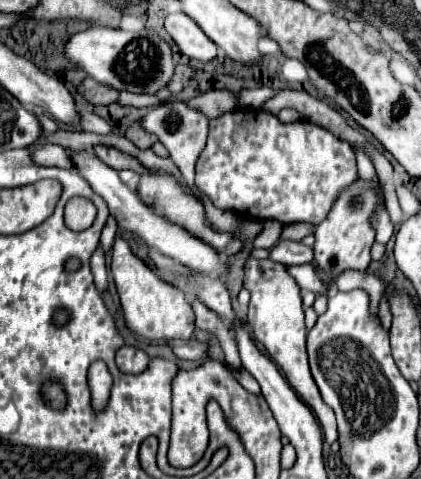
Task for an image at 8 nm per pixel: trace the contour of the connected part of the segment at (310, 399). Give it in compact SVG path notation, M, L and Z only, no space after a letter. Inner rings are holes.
M249 257L245 261L243 287L251 293L247 319L249 319L249 325L251 325L251 331L253 331L255 339L259 343L263 343L263 347L267 349L271 359L277 363L277 367L287 377L289 385L295 389L295 393L299 393L299 397L315 413L315 417L317 417L317 421L323 429L325 441L331 445L333 441L337 441L337 423L335 423L333 409L321 399L321 395L317 391L317 385L315 385L315 381L311 377L311 371L309 371L307 351L305 351L307 329L305 329L305 315L303 315L303 307L301 307L299 285L289 275L285 265L273 263L271 259L261 259L259 261L259 259Z

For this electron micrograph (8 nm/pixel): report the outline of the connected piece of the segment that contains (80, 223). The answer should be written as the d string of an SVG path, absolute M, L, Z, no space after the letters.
M73 197L73 201L65 205L65 223L73 231L83 231L91 227L93 219L95 219L95 205L89 199Z

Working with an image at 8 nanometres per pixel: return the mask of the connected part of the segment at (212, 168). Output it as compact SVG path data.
M235 109L211 121L207 145L197 161L195 185L205 193L215 207L237 211L251 219L277 219L281 223L307 221L319 225L329 213L337 195L357 179L355 153L347 141L337 139L327 129L311 121L277 123L277 117L267 111Z

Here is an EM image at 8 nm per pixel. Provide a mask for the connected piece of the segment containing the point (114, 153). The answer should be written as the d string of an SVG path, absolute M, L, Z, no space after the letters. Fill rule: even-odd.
M95 145L93 151L95 151L95 155L97 155L103 163L107 163L109 167L113 167L113 169L117 169L117 171L121 171L121 169L135 169L137 173L143 173L143 171L145 171L145 167L141 167L135 157L131 157L129 153L119 151L117 147Z

